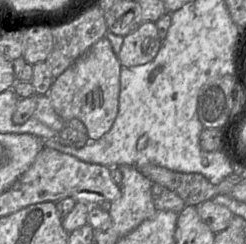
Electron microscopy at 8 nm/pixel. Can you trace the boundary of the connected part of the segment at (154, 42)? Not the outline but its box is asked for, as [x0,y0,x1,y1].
[118,22,161,67]

